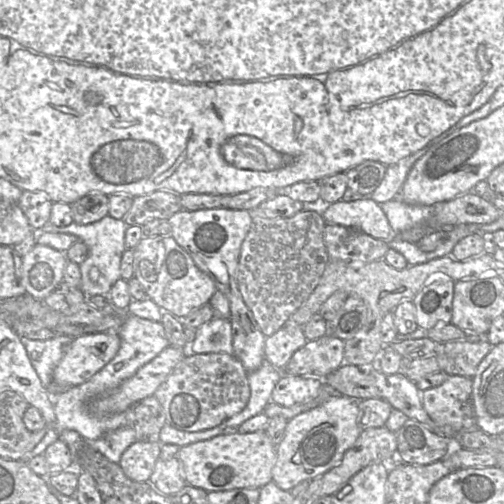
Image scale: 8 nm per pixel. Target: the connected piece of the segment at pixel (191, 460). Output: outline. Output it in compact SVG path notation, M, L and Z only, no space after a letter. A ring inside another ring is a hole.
M265 431L218 435L180 447L176 457L181 462L184 478L188 485L202 488L207 492L227 491L236 488L257 488L272 481L272 469L276 463L276 446Z

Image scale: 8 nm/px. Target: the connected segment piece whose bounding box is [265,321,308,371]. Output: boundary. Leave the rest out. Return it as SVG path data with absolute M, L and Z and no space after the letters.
M287 321L277 332L266 337L265 358L274 367L283 371L292 355L307 341L303 327Z

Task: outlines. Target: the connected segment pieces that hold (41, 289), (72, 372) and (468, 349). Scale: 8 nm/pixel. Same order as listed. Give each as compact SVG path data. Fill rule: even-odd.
M36 243L33 249L22 257L21 283L26 293L38 300L44 300L63 281L68 258L65 252Z
M116 332L84 334L74 338L53 372L58 390L81 385L117 354L121 340Z
M454 340L437 343L435 357L440 371L446 375L459 375L473 378L480 362L490 352L487 340L476 343Z

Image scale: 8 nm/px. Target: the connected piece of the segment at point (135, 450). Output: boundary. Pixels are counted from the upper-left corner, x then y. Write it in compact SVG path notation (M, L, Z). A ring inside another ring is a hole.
M136 440L122 454L119 465L123 473L136 482L147 482L160 455L159 442Z

